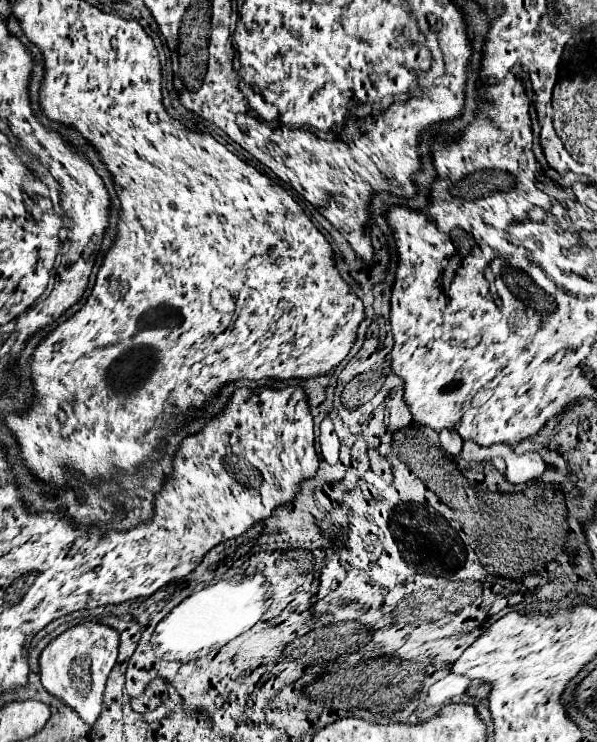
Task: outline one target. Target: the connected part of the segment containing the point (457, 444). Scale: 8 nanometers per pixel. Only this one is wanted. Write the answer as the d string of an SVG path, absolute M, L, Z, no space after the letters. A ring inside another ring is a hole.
M441 430L439 432L439 438L441 438L441 446L453 454L453 456L459 456L461 454L461 448L463 448L463 438L455 432L455 430Z

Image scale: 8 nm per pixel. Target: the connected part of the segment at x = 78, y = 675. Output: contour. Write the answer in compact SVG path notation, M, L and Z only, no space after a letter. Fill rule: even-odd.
M85 622L75 628L69 628L59 638L55 638L39 658L39 674L43 688L51 696L61 700L65 706L75 710L85 724L93 726L103 710L105 682L117 660L117 646L119 634L109 626Z

